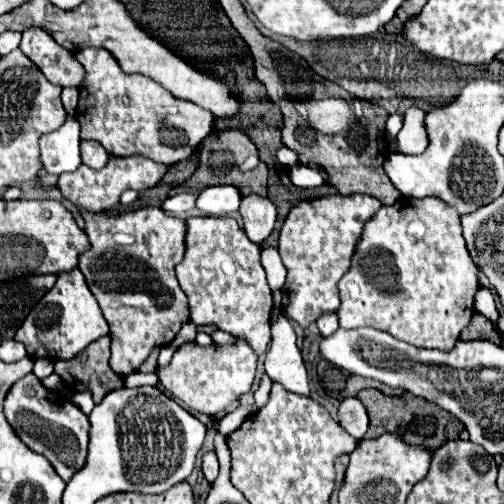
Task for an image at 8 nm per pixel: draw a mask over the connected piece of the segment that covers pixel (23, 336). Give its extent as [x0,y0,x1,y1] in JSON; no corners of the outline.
[14,268,108,360]

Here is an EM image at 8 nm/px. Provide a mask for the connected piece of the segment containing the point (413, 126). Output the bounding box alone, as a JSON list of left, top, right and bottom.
[394,108,428,154]

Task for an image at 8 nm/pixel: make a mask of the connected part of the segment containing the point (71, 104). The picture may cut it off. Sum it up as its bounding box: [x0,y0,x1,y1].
[62,88,78,115]

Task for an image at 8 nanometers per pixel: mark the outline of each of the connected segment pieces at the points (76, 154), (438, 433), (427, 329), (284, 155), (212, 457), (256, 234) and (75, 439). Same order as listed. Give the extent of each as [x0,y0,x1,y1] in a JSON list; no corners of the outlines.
[[40,116,80,174],[358,388,464,452],[338,198,480,352],[278,146,300,166],[202,452,218,484],[240,196,276,242],[4,374,90,482]]

